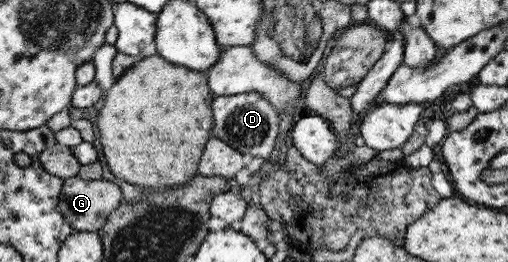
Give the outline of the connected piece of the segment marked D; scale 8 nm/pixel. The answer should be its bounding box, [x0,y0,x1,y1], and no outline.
[213,93,283,161]

